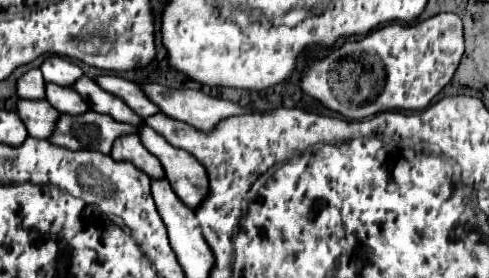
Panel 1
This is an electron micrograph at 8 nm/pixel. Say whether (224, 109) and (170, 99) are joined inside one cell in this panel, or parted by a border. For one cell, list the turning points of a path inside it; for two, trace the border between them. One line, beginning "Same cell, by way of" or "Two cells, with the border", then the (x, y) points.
Same cell, by way of (197, 102)

